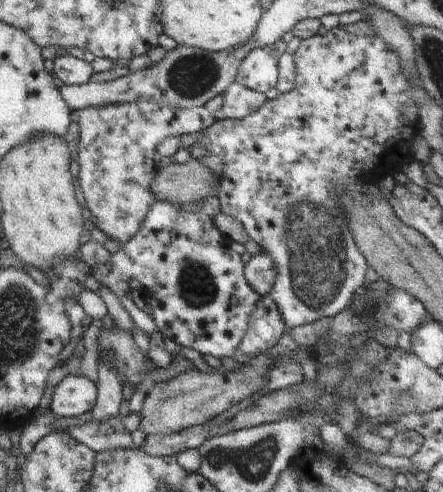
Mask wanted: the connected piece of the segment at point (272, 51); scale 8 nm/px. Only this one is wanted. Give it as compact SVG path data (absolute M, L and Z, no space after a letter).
M280 40L252 51L239 66L237 82L259 93L276 87L279 83L279 62L286 50L286 42Z

